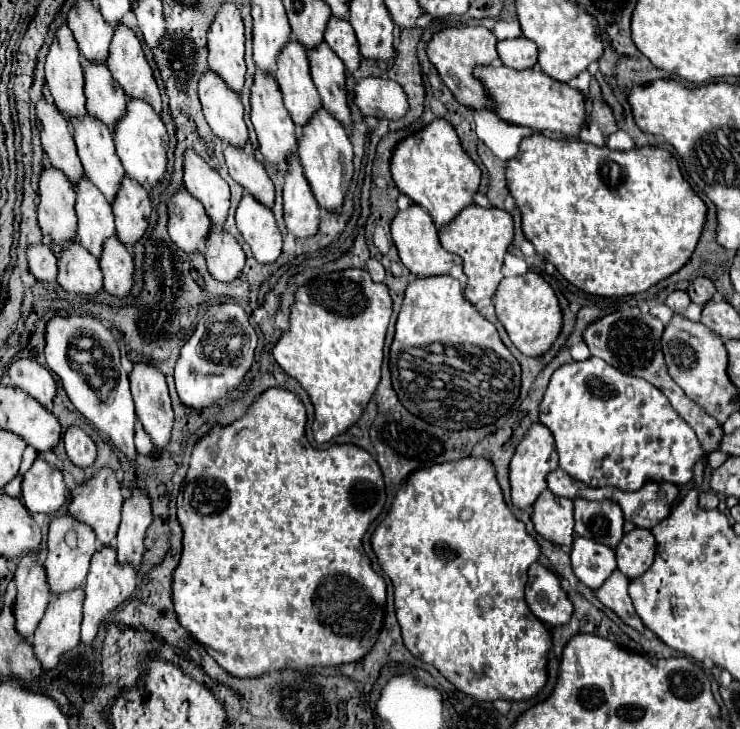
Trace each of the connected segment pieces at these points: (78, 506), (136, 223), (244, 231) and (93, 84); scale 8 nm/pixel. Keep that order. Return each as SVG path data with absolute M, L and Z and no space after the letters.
M101 469L93 475L91 483L73 489L73 499L71 499L71 505L69 505L69 513L77 521L89 525L95 531L95 537L97 537L99 543L111 547L115 537L117 537L119 523L121 523L121 507L123 507L121 485L115 479L115 473L111 469Z
M125 177L121 191L113 203L113 215L117 237L127 249L133 249L133 245L147 233L147 219L151 211L151 199L147 191L139 183Z
M245 193L237 207L235 221L239 233L249 243L253 257L261 265L273 265L281 255L283 239L271 209L263 207L253 195Z
M85 65L87 111L111 131L123 119L127 95L103 65Z

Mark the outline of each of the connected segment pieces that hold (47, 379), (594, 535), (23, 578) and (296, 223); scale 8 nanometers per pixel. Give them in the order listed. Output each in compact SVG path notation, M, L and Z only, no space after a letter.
M19 359L11 363L9 379L13 387L23 389L45 407L51 405L57 395L57 381L49 373L49 369L41 367L35 359Z
M575 501L575 533L617 549L623 539L623 511L611 501Z
M27 555L21 559L13 581L17 585L17 597L13 603L15 627L21 637L31 639L35 627L43 619L47 603L51 601L45 569L39 565L35 555Z
M297 155L289 159L285 185L283 185L283 203L285 203L285 225L295 239L315 237L319 231L321 211L309 189L309 183L303 177Z

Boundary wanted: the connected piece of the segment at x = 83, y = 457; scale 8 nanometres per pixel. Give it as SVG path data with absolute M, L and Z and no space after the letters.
M69 427L65 431L65 451L67 457L79 467L91 467L97 459L97 447L93 439L79 427Z

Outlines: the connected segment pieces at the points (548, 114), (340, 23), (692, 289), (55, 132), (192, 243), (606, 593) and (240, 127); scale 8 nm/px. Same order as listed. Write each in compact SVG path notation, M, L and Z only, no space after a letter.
M487 65L477 67L475 77L483 81L487 93L495 101L495 113L515 125L525 125L535 131L561 131L565 137L579 137L581 127L587 123L585 117L585 95L579 89L569 87L567 83L559 83L547 77L543 71L527 69L515 71L505 65Z
M329 19L327 31L325 31L325 43L337 53L337 57L345 63L347 71L353 73L359 69L361 63L361 53L357 47L357 37L345 19Z
M699 277L699 279L691 281L687 293L689 293L689 297L691 297L691 301L693 301L695 305L701 305L701 307L703 307L703 305L707 305L707 303L715 297L717 289L715 289L715 285L713 285L709 279Z
M47 97L37 103L37 129L51 165L63 171L75 187L77 181L83 179L83 165L75 149L75 139L67 119L51 101L47 101Z
M185 189L177 191L169 201L169 235L185 253L203 251L211 231L211 219L203 205Z
M615 571L615 573L595 591L595 595L597 595L597 599L599 599L605 607L613 609L613 611L623 619L623 623L627 623L629 627L633 627L633 629L637 629L639 633L643 633L643 631L645 631L645 625L643 625L643 621L639 621L639 615L635 613L633 601L631 601L631 597L629 597L629 593L627 593L629 583L631 583L629 577L625 577L623 573Z
M207 71L199 81L199 99L203 115L211 131L231 147L245 147L249 143L247 125L243 119L243 103L217 73Z

